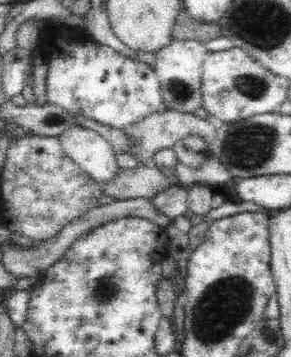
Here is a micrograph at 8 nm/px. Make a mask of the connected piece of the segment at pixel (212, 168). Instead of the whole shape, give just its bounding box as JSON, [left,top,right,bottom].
[174,155,231,187]

